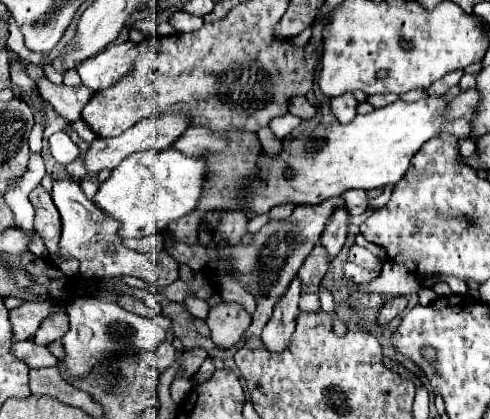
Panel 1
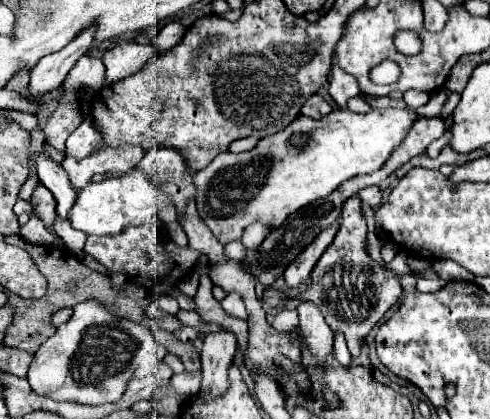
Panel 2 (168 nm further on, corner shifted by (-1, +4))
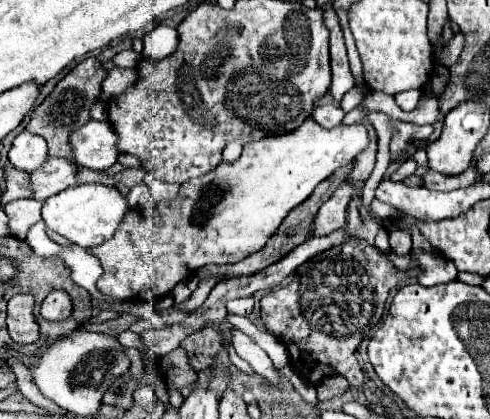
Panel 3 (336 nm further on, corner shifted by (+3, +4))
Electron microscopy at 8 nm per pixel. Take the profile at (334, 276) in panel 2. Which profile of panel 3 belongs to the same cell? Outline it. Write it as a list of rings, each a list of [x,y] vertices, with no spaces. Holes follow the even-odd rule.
[[[364,122],[366,128],[368,128],[368,136],[370,136],[370,148],[366,148],[356,164],[354,164],[354,170],[352,174],[348,176],[348,180],[356,186],[356,196],[352,198],[350,202],[350,208],[348,208],[348,232],[352,234],[352,240],[348,244],[344,244],[342,248],[330,248],[326,252],[320,252],[318,256],[310,258],[306,264],[298,266],[296,272],[294,272],[294,278],[288,286],[284,288],[278,288],[278,290],[272,290],[268,292],[262,300],[260,300],[260,318],[262,318],[262,324],[266,328],[268,334],[280,338],[284,344],[286,344],[286,350],[288,350],[288,360],[290,360],[290,366],[294,368],[294,372],[306,380],[308,384],[312,386],[318,386],[324,378],[328,376],[334,376],[334,374],[342,374],[346,380],[350,380],[350,384],[354,388],[360,388],[362,382],[364,382],[364,372],[356,360],[356,350],[360,346],[360,342],[368,336],[368,332],[380,322],[382,318],[382,312],[384,312],[384,302],[390,294],[390,290],[398,284],[404,284],[408,280],[408,276],[418,276],[418,270],[410,270],[410,272],[402,272],[398,268],[392,266],[392,262],[376,248],[376,246],[370,246],[366,240],[358,238],[356,236],[356,230],[360,228],[360,214],[358,214],[358,202],[360,202],[360,190],[362,190],[362,184],[364,180],[372,174],[374,170],[374,162],[376,162],[376,130],[370,122]]]

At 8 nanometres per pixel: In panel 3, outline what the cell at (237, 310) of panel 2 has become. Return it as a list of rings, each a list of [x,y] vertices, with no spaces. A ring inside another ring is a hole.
[[[236,298],[236,300],[230,300],[226,304],[228,312],[230,314],[238,314],[238,316],[248,316],[252,312],[252,306],[254,306],[252,298]]]

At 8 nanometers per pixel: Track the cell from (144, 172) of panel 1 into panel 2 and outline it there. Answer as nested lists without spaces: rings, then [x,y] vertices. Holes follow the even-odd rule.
[[[132,168],[126,174],[86,184],[86,188],[78,192],[78,200],[70,210],[70,224],[86,234],[120,234],[130,226],[154,222],[158,210],[166,206],[172,206],[172,198],[162,190],[162,186],[154,186],[140,168]]]

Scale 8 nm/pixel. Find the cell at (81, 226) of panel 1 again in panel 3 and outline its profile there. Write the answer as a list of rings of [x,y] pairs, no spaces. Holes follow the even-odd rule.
[[[22,130],[14,142],[12,148],[8,152],[8,160],[26,172],[32,172],[34,168],[38,168],[38,164],[46,162],[48,158],[48,146],[46,140],[38,134],[32,134],[28,130]]]

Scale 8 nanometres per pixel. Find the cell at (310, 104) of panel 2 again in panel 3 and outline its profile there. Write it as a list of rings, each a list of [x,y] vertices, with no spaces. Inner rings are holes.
[[[326,104],[326,106],[318,106],[314,112],[312,112],[312,118],[322,124],[324,128],[334,128],[342,122],[344,118],[344,110],[340,106],[334,106],[334,104]]]

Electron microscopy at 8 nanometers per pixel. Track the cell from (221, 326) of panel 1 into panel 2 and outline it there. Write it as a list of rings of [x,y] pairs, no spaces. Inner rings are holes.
[[[222,328],[220,332],[212,332],[204,336],[202,348],[202,392],[210,392],[212,396],[226,392],[226,372],[232,364],[238,340],[234,332]]]

